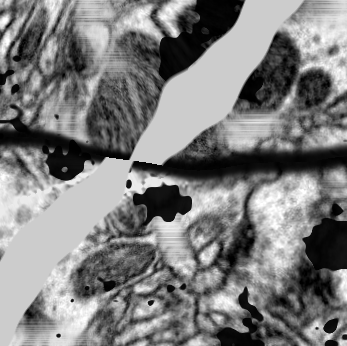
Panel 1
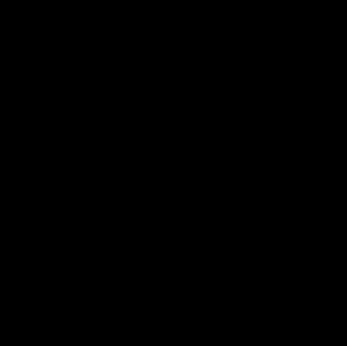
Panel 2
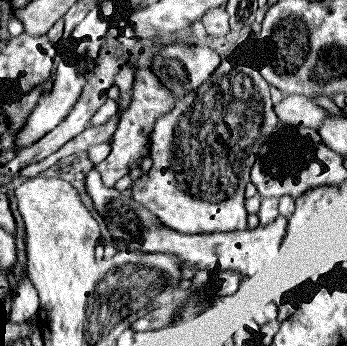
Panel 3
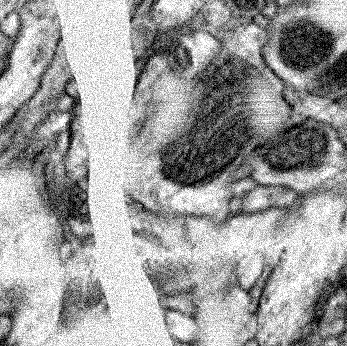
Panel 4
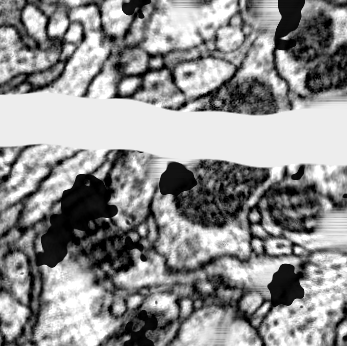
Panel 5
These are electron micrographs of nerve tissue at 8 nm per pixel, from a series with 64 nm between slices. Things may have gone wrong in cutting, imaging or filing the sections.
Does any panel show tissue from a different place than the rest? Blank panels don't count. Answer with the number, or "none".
none

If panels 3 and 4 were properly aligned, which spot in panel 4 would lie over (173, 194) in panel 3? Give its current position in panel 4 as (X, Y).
(154, 178)

